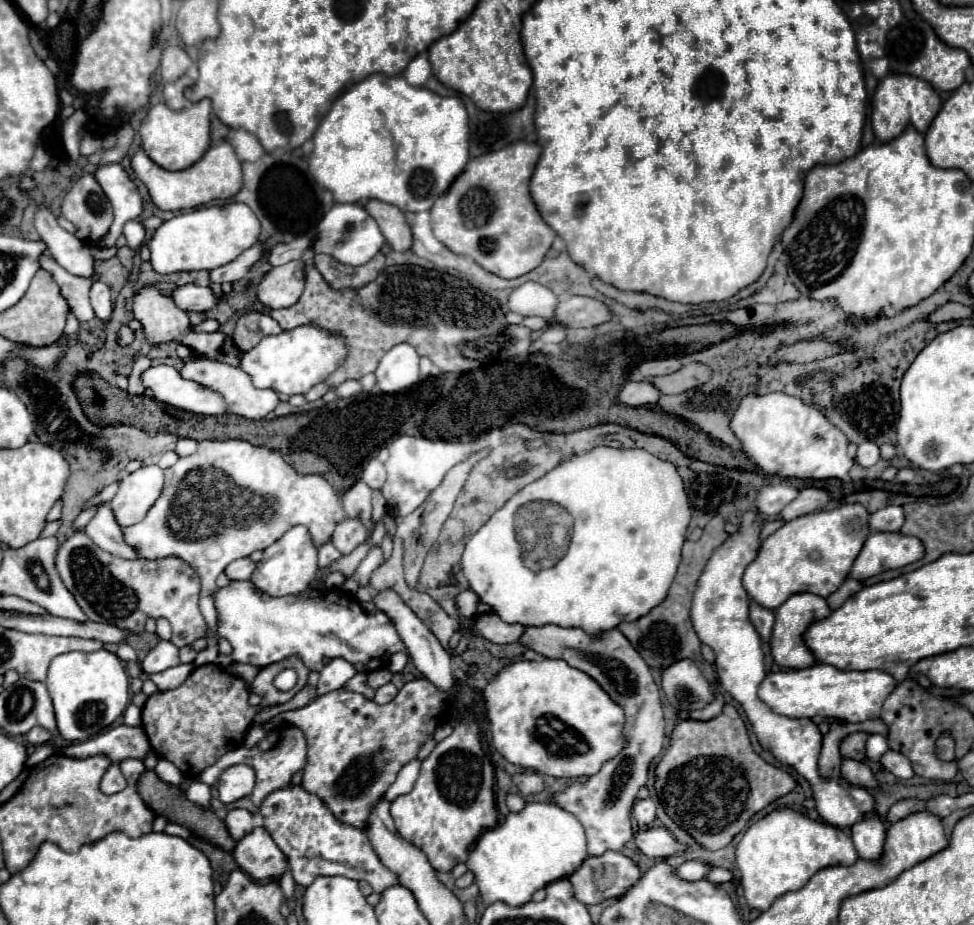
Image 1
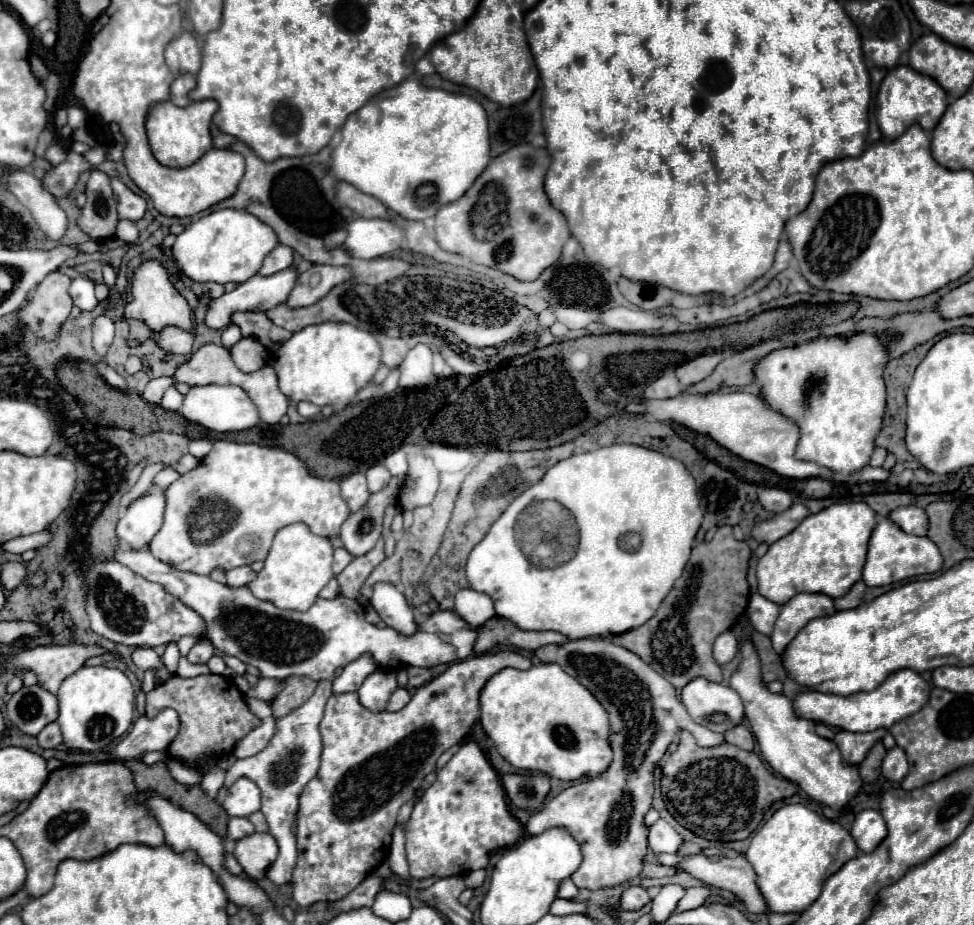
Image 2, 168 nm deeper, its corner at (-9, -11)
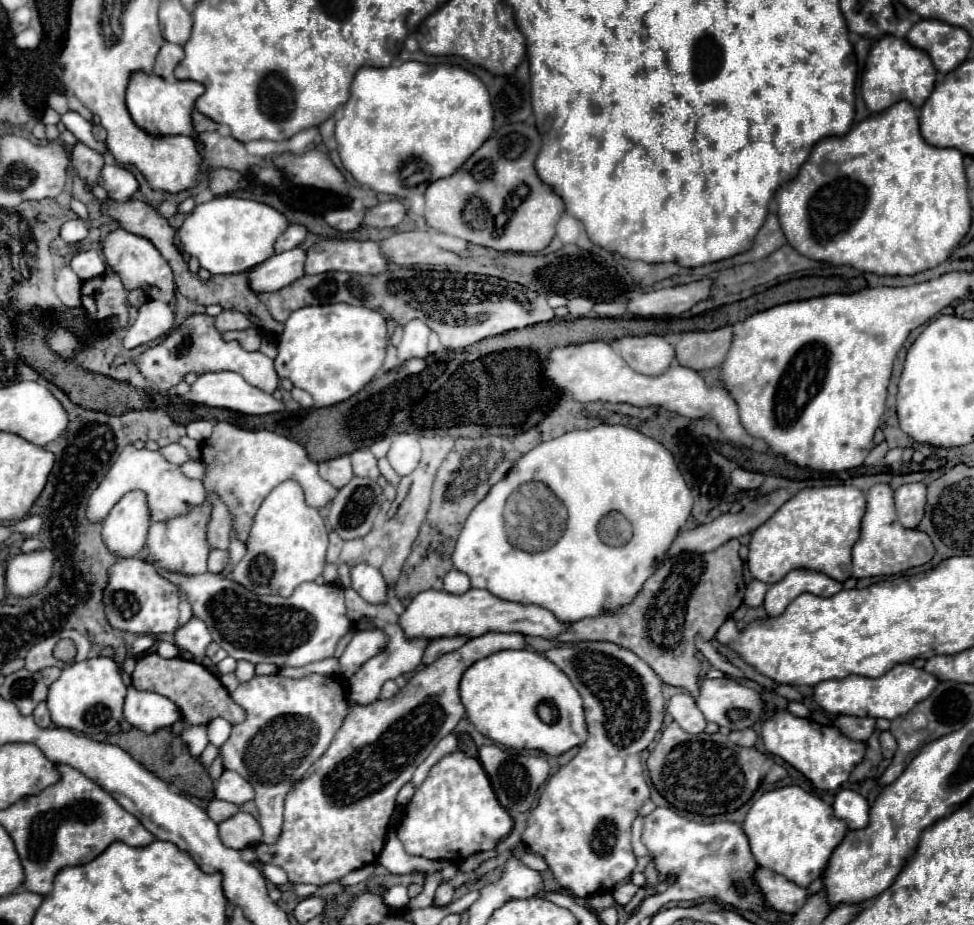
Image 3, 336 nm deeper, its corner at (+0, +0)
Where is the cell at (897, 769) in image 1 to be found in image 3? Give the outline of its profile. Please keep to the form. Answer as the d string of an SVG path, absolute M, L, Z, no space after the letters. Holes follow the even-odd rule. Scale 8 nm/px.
M882 731L882 735L880 735L880 745L882 745L882 755L884 755L886 759L892 759L894 753L896 753L896 741L894 741L894 737L892 737L888 731Z

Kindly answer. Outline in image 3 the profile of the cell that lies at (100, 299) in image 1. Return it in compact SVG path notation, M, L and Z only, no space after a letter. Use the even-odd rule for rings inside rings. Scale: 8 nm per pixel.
M84 251L84 253L78 253L72 263L70 263L72 271L82 279L82 281L88 281L88 279L94 279L94 277L102 277L104 271L106 271L106 265L104 265L104 257L100 251Z

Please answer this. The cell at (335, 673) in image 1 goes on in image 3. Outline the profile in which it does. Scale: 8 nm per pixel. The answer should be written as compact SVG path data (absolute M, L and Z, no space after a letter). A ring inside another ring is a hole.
M380 629L356 631L340 657L340 675L352 677L370 657L378 655L386 643L388 637Z

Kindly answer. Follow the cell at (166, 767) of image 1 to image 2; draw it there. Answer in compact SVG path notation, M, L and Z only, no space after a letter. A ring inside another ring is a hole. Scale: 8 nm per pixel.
M177 758L169 760L169 768L171 768L171 776L175 780L179 780L181 784L199 784L201 782L201 774L195 768L179 762Z

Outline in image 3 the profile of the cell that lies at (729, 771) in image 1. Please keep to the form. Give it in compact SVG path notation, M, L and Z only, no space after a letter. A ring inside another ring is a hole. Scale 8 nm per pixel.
M670 723L654 751L648 757L648 769L658 793L674 807L698 815L734 813L752 799L762 783L776 783L786 775L786 769L774 763L758 749L746 749L732 743L722 733L690 735Z

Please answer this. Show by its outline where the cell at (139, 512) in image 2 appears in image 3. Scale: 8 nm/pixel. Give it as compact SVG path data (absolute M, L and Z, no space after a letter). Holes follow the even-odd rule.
M142 491L126 493L108 513L102 525L106 547L120 557L134 557L144 549L150 527L150 507Z

